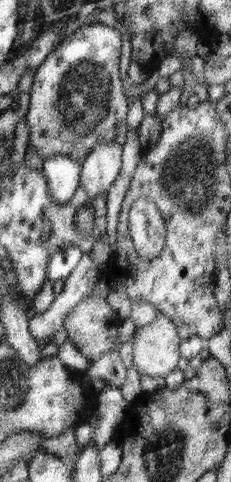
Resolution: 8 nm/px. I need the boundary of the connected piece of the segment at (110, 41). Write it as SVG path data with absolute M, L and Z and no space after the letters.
M101 23L84 25L61 40L59 46L45 57L35 72L30 88L30 102L25 120L29 129L29 145L45 160L54 155L66 155L71 160L81 162L101 142L114 140L117 134L115 124L127 116L129 100L123 94L119 78L119 48L121 32L115 27Z

